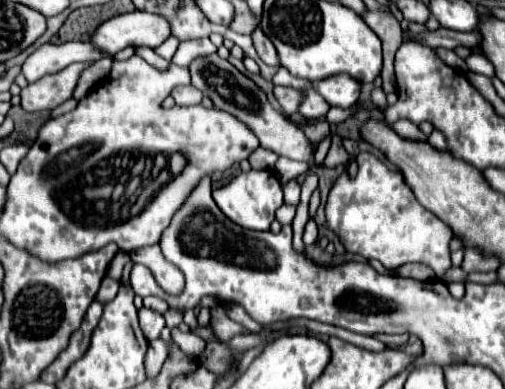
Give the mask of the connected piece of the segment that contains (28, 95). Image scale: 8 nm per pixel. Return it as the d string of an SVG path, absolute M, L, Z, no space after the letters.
M71 64L57 74L47 74L39 78L37 82L21 90L21 106L27 112L53 110L71 98L73 88L77 84L77 74L81 74L89 66L91 64Z

